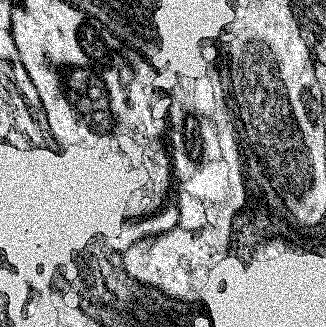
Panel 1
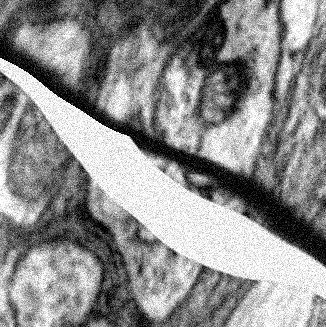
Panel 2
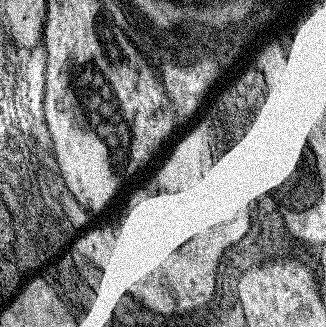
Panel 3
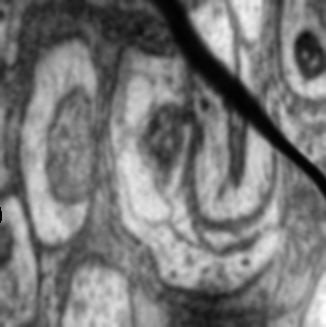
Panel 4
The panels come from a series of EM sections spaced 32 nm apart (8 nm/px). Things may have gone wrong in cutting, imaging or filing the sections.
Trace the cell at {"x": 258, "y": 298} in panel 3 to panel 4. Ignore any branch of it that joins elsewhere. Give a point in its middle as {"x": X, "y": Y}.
{"x": 94, "y": 323}

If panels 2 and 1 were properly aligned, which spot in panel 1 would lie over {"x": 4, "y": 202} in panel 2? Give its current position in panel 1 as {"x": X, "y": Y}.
{"x": 322, "y": 194}

